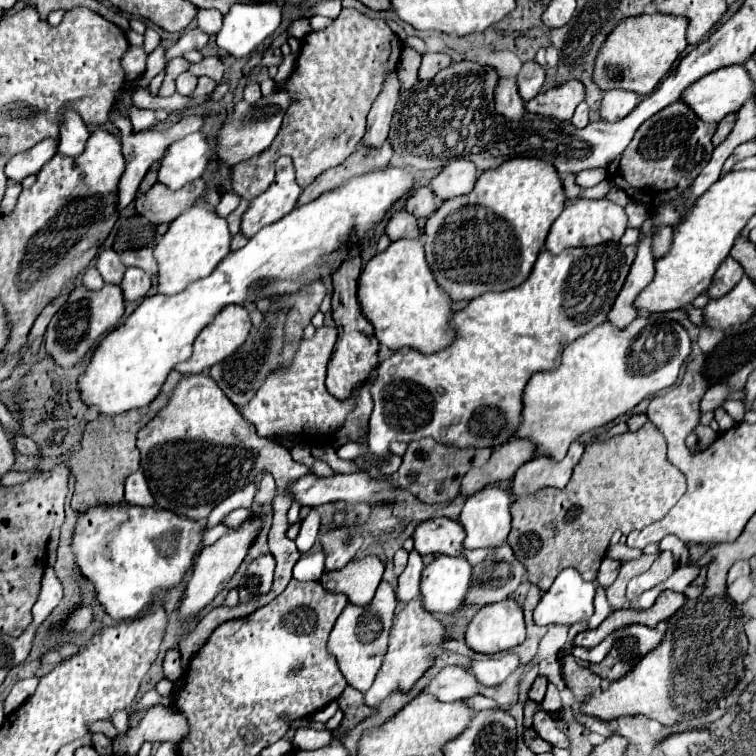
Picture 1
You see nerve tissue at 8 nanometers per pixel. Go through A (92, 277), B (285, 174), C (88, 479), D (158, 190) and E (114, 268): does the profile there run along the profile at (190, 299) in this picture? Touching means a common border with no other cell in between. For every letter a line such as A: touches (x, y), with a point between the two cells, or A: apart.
A: apart
B: touches (271, 223)
C: touches (126, 411)
D: apart
E: apart

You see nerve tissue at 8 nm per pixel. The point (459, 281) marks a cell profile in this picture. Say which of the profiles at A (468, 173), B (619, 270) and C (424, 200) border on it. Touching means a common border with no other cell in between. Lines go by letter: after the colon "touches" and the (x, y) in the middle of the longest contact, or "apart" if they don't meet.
A: touches (462, 194)
B: touches (514, 286)
C: touches (434, 212)

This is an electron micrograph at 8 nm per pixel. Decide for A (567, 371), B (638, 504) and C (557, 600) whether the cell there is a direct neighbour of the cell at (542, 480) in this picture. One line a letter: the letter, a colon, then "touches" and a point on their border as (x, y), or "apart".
A: touches (552, 458)
B: touches (555, 487)
C: apart

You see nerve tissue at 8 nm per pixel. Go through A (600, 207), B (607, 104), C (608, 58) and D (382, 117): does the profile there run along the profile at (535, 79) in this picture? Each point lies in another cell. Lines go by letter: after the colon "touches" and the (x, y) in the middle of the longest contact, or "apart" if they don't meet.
A: apart
B: apart
C: apart
D: apart

